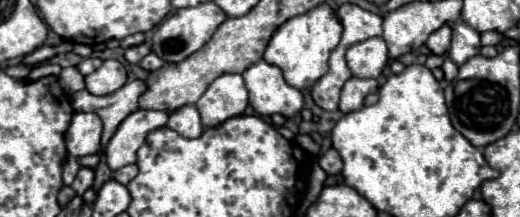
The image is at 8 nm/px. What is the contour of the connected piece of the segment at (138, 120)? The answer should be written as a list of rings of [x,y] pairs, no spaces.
[[[137,110],[129,114],[107,144],[105,156],[111,170],[119,170],[137,160],[137,150],[143,146],[147,134],[167,124],[167,112]]]

